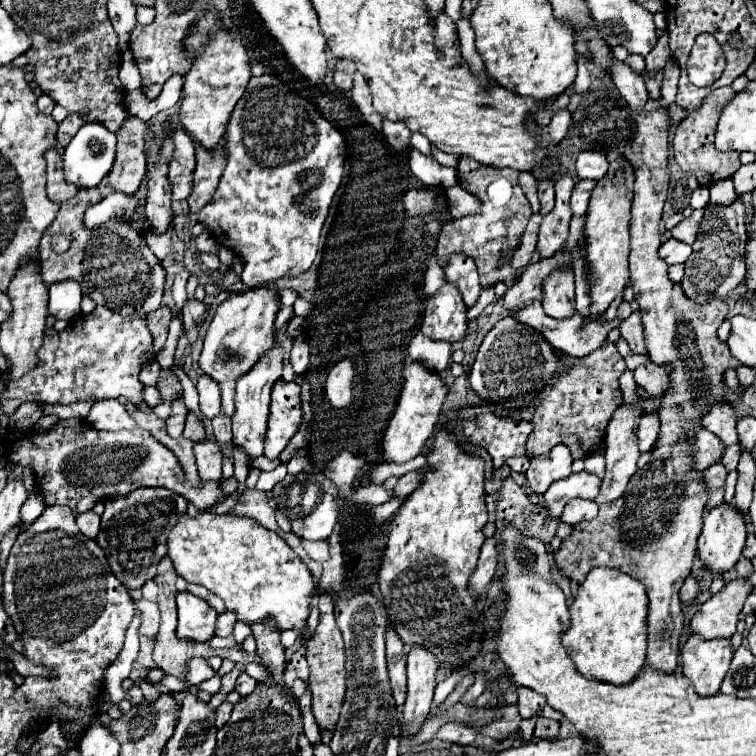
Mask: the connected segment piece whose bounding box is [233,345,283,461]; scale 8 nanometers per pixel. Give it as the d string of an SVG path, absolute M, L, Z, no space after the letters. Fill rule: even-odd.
M275 345L267 353L267 357L259 359L259 363L247 375L243 375L243 379L239 379L239 383L237 383L235 415L233 415L233 445L237 445L241 451L245 451L251 461L255 461L259 455L263 455L271 389L281 379L281 369L283 369L281 361L283 361L283 349L279 345Z

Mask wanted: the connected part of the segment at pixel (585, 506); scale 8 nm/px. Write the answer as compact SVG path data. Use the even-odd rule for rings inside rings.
M571 499L571 503L567 503L561 521L569 523L569 525L577 525L581 521L589 521L595 519L599 507L595 501L587 501L587 499Z

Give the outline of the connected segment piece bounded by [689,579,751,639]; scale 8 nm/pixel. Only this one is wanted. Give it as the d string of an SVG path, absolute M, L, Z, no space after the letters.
M747 579L727 583L697 609L689 623L689 633L703 639L729 639L735 633L739 613L749 593L751 587L747 587Z

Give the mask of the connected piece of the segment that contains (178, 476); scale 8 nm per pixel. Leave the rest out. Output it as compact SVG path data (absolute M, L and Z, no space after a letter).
M65 419L55 423L47 433L11 433L3 439L9 459L35 469L37 485L45 497L47 505L67 505L73 509L79 497L113 497L127 495L137 487L165 487L183 495L197 509L207 509L213 503L221 501L225 495L219 489L219 483L201 481L199 487L193 487L185 481L183 469L175 455L159 441L151 437L149 431L97 431L81 419Z

